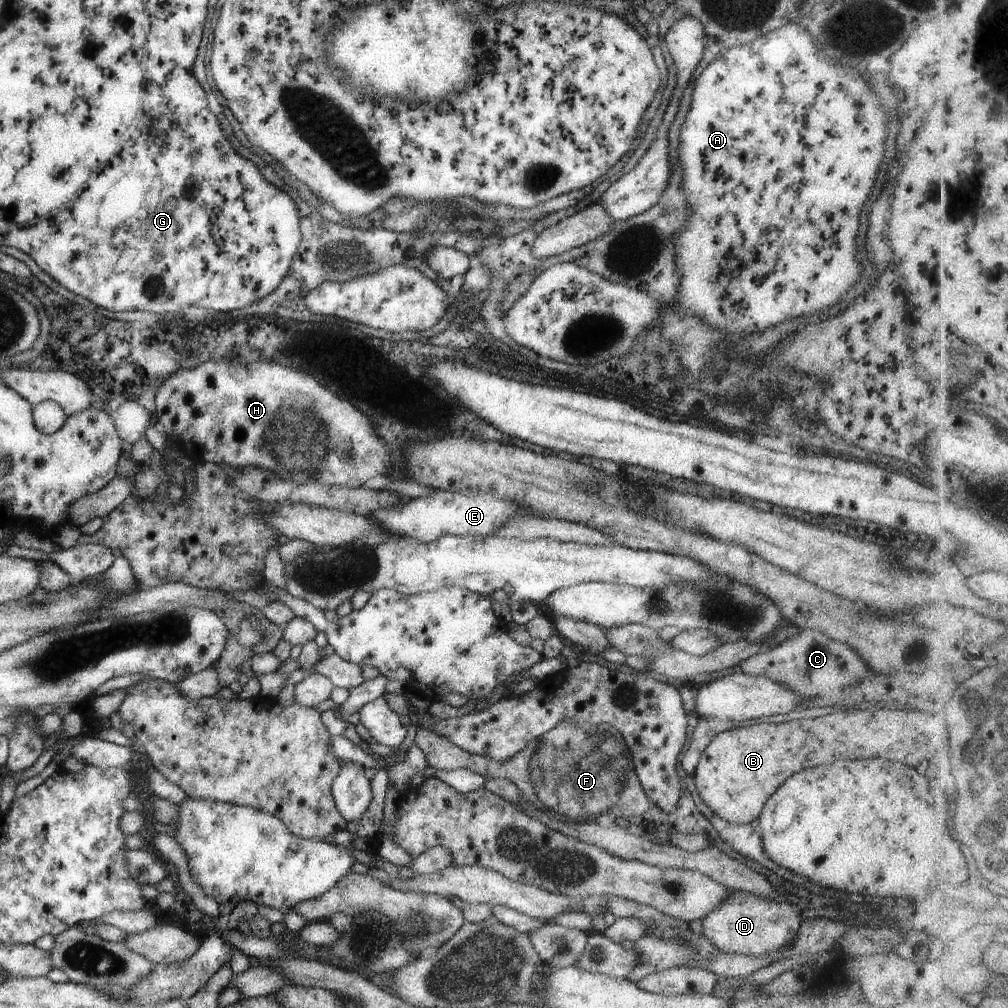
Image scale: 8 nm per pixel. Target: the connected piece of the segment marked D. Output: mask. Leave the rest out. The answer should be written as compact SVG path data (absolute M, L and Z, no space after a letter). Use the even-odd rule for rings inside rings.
M731 891L701 922L702 935L725 954L746 957L773 955L779 958L774 952L793 941L802 920L800 910L785 900L774 901L747 891Z

